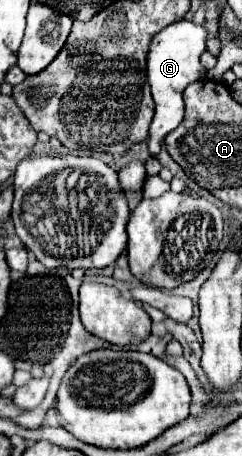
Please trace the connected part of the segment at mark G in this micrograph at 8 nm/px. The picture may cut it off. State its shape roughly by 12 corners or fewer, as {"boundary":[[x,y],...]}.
{"boundary":[[187,19],[149,45],[157,105],[151,155],[183,121],[183,91],[207,69],[205,25]]}

